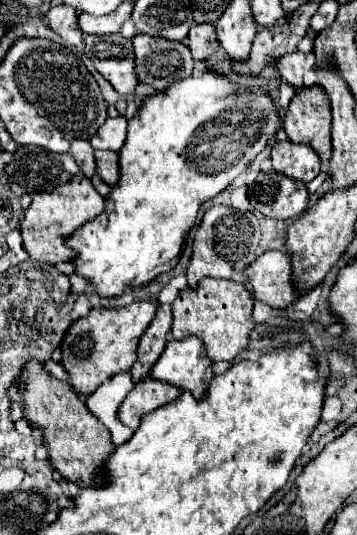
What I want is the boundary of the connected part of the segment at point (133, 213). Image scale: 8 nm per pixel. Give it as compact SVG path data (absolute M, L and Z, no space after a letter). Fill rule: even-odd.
M205 69L199 77L187 77L187 79L181 79L177 81L175 85L169 85L165 91L159 91L151 97L147 97L143 101L143 105L139 107L139 111L135 113L135 117L129 121L129 129L127 129L127 139L125 139L125 145L123 149L119 151L119 167L121 167L121 179L117 183L115 189L111 189L109 193L109 199L105 201L105 211L91 223L79 227L75 231L75 235L71 235L67 239L67 245L77 253L75 257L75 265L77 265L77 273L83 275L85 279L89 279L95 287L95 293L99 293L101 297L117 297L121 295L127 287L133 287L133 285L147 285L151 283L157 275L161 273L167 273L171 271L181 253L183 253L183 247L185 247L185 241L187 241L187 235L189 231L195 227L195 219L197 219L197 211L199 207L213 199L215 195L219 195L221 191L225 191L231 181L241 175L243 171L247 171L249 163L269 145L269 139L281 129L281 115L279 115L279 107L275 103L275 99L269 95L269 91L265 87L239 87L235 83L231 83L225 75L213 71L213 69Z

